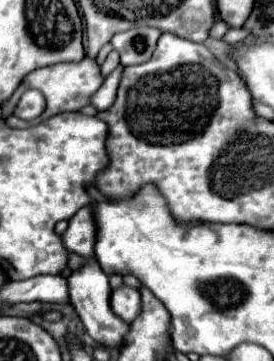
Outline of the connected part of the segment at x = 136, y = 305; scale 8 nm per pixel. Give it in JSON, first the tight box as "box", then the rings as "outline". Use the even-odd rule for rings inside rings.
{"box":[110,285,140,323],"outline":[[[122,285],[120,289],[112,291],[112,299],[110,299],[110,305],[112,305],[112,311],[124,319],[126,323],[132,323],[138,315],[140,315],[140,293],[132,287],[126,287]]]}

